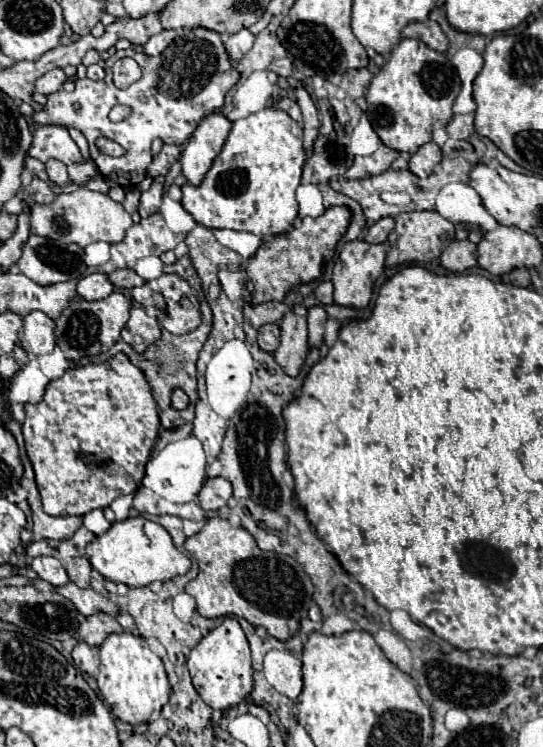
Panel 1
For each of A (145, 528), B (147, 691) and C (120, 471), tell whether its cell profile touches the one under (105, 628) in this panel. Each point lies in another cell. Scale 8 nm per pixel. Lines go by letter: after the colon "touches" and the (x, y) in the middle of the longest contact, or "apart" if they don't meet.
A: apart
B: touches (109, 635)
C: apart

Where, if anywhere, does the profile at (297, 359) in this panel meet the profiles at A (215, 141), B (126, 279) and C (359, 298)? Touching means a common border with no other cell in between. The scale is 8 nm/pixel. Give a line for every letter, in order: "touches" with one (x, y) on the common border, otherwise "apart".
A: apart
B: apart
C: apart

